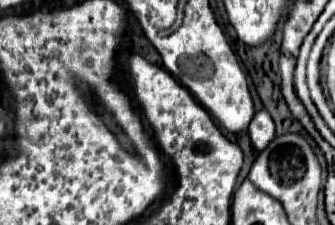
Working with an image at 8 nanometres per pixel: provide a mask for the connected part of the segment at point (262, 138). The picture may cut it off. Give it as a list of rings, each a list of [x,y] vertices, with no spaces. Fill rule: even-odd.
[[[267,110],[257,112],[257,118],[253,118],[253,122],[249,124],[249,136],[251,136],[255,150],[259,152],[271,144],[271,140],[275,138],[275,124],[271,116],[267,114]]]

